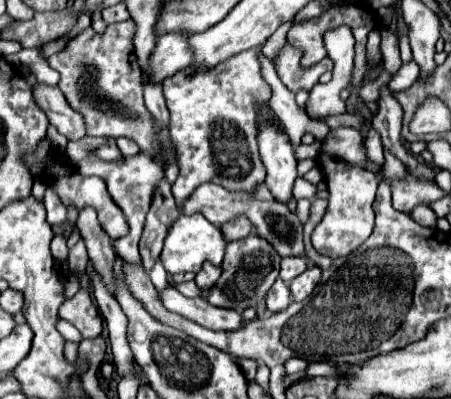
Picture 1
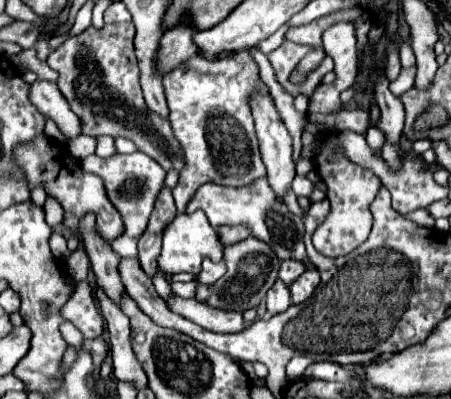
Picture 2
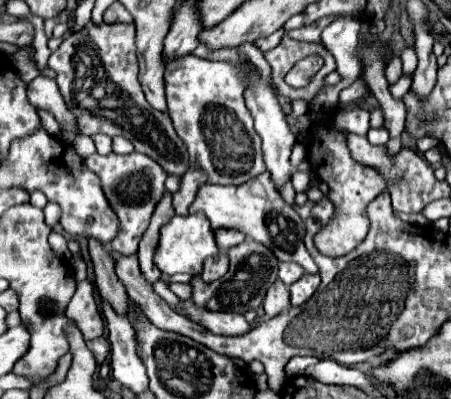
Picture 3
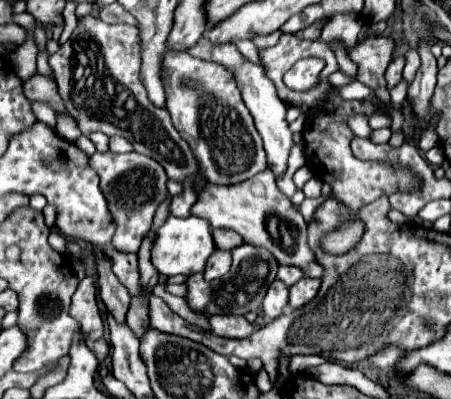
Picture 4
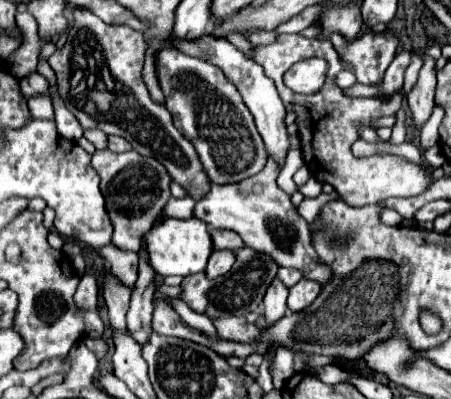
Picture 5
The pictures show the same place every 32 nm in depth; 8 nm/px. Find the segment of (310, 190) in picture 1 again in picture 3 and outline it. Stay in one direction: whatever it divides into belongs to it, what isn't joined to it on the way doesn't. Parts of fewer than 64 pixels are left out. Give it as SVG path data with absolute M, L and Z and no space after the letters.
M296 172L292 176L292 186L296 192L306 192L310 188L310 172Z

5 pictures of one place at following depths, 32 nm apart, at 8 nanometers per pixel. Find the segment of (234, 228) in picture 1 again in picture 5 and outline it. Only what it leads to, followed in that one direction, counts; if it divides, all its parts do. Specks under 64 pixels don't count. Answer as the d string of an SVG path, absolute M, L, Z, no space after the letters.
M212 230L212 242L216 250L238 250L240 246L244 246L244 242L240 240L240 236L236 236L236 232L230 230Z

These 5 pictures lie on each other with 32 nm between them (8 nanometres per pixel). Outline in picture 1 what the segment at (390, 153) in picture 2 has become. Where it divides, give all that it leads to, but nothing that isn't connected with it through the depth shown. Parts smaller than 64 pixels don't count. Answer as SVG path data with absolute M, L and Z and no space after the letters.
M384 150L385 162L383 165L383 175L390 178L404 178L406 175L405 166L388 150Z

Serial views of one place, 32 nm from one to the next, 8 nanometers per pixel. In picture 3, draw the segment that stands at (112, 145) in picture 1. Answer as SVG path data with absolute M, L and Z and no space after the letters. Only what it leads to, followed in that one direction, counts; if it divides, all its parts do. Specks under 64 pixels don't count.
M96 134L96 136L92 136L92 138L94 138L94 142L96 142L96 152L98 152L98 154L106 156L106 154L112 152L112 138L110 138L110 136Z

